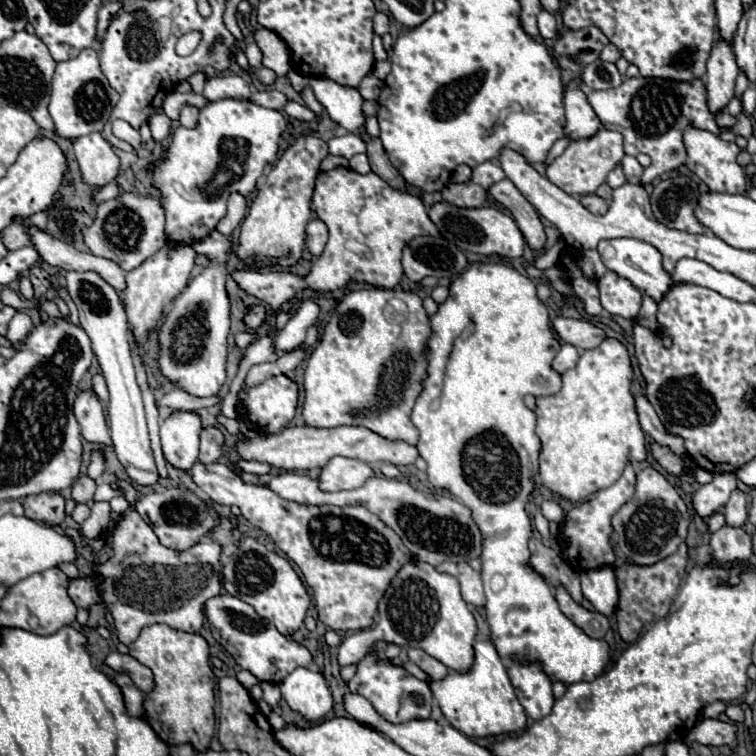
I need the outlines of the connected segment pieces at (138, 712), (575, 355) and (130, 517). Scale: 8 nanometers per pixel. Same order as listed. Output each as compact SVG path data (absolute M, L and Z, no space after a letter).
M118 674L114 682L122 688L126 710L130 716L142 716L144 714L144 692L140 692L134 682L128 678L128 674Z
M564 342L562 348L560 348L560 352L558 352L556 358L554 358L554 370L556 370L558 374L566 372L566 370L570 370L572 366L576 366L578 358L580 358L580 352L578 352L572 344L566 344L566 342Z
M128 510L120 518L114 534L114 554L106 564L96 564L96 572L104 576L104 582L88 578L70 580L68 594L78 608L90 608L96 602L104 602L112 612L118 628L118 638L124 644L132 644L140 630L152 624L168 624L176 630L198 632L204 624L204 602L220 592L222 584L222 548L214 540L200 540L190 550L170 550L162 546L140 514Z

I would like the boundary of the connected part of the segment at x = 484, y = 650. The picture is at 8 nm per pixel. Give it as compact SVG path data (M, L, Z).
M484 640L474 642L474 664L472 664L472 668L466 672L448 670L446 678L442 678L440 682L428 678L428 674L424 674L424 670L420 670L412 660L398 662L398 664L404 666L416 678L430 684L432 694L438 700L444 718L456 730L460 730L462 734L466 734L470 738L486 738L486 736L520 732L528 724L528 716L526 716L522 704L518 702L518 698L514 694L514 688L512 688L510 678L506 674L506 666L502 664L492 642L484 642Z

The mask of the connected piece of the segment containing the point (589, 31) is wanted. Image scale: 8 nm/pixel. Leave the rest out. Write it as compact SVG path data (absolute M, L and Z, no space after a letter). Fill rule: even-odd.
M588 26L584 30L568 30L564 36L558 36L552 48L552 56L558 66L580 74L584 66L594 62L600 56L600 50L608 44L608 38L600 28Z

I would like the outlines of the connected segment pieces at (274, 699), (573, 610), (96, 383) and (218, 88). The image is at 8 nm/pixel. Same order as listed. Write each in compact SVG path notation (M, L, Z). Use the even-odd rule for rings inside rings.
M260 682L262 690L264 690L264 702L274 708L278 702L280 702L280 690L276 684L270 684L270 682Z
M556 586L556 602L560 604L560 610L576 624L580 626L590 638L604 638L606 630L608 630L608 618L598 614L598 612L590 612L584 606L580 606L578 602L572 600L572 596L564 590L564 586Z
M96 374L96 376L94 376L94 380L92 380L92 390L94 390L96 394L98 394L98 398L100 398L100 400L102 400L104 404L108 402L109 400L108 388L104 378L102 378L100 374Z
M212 76L206 80L204 98L210 102L236 98L236 100L250 100L250 84L240 76Z

